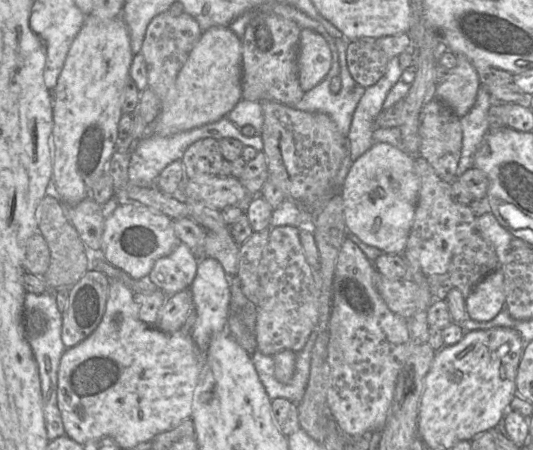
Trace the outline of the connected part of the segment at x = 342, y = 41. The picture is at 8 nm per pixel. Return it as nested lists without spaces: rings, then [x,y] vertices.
[[[345,37],[335,38],[335,45],[339,56],[341,89],[332,93],[328,78],[333,69],[333,54],[331,67],[325,78],[313,89],[304,92],[301,100],[290,107],[307,112],[321,112],[331,117],[343,136],[348,135],[354,111],[365,92],[365,88],[358,84],[351,76],[347,61],[346,49],[350,41]]]

